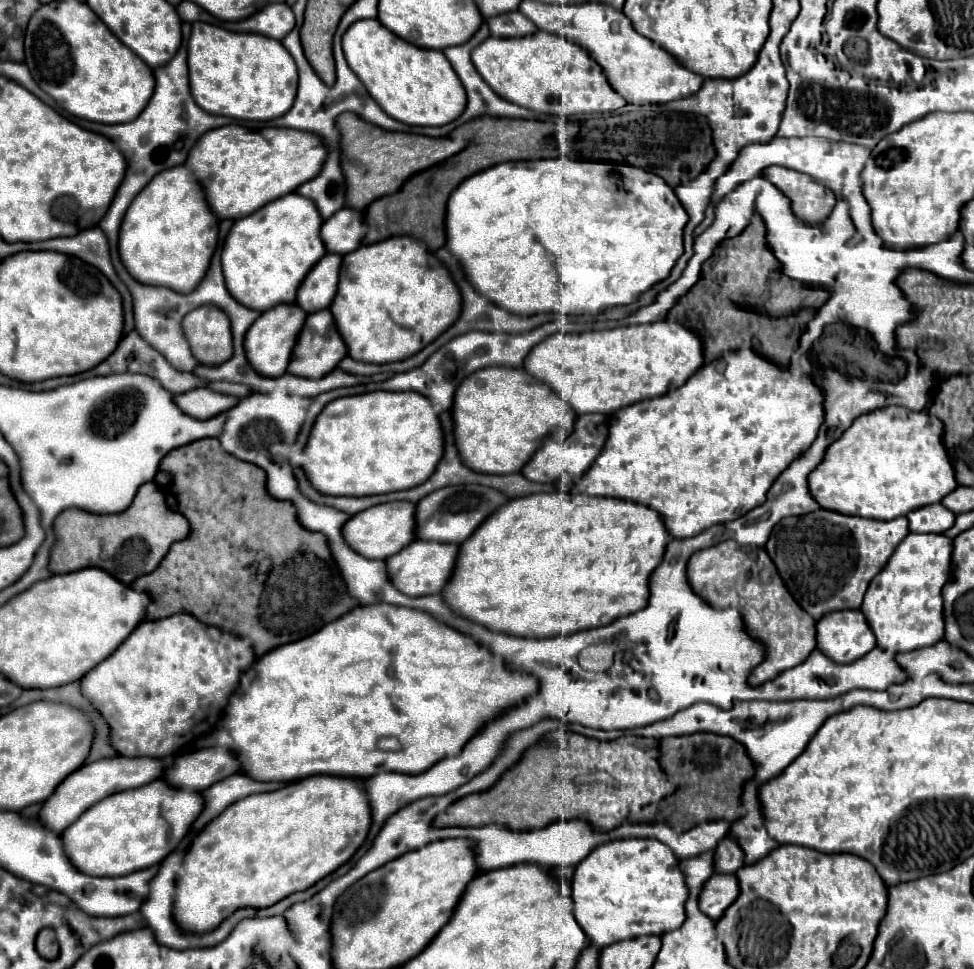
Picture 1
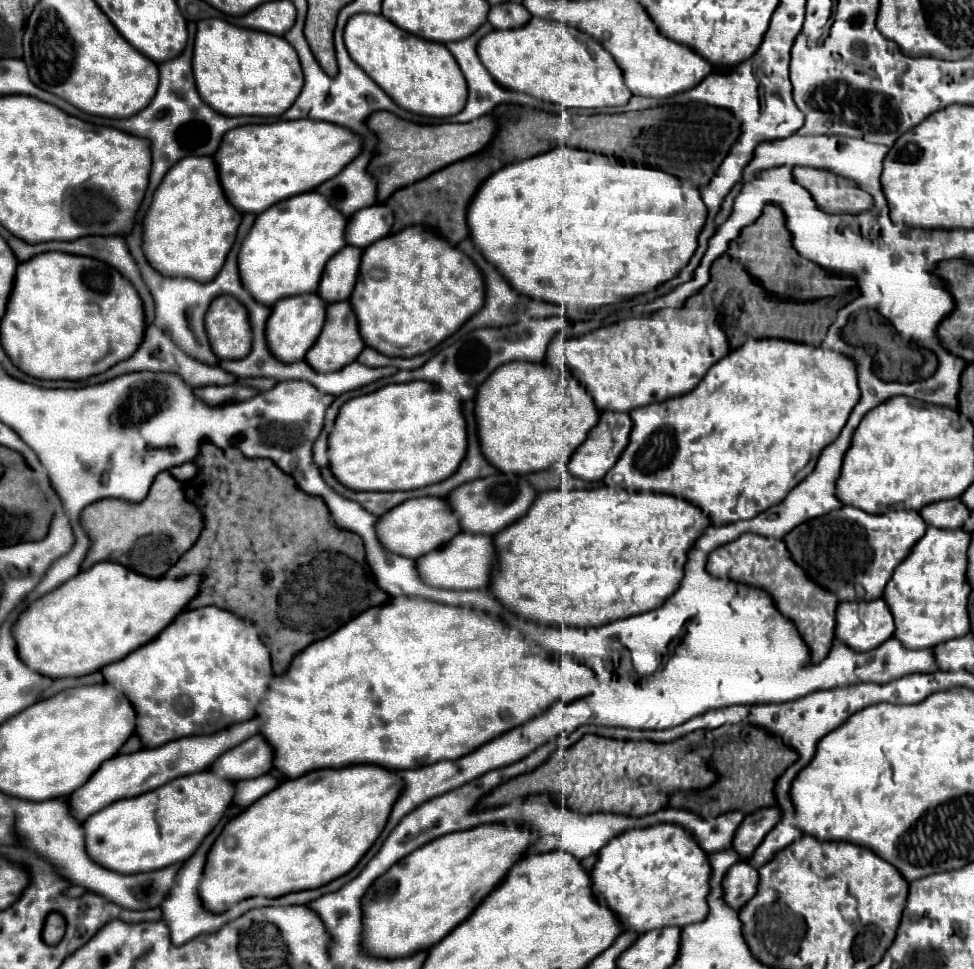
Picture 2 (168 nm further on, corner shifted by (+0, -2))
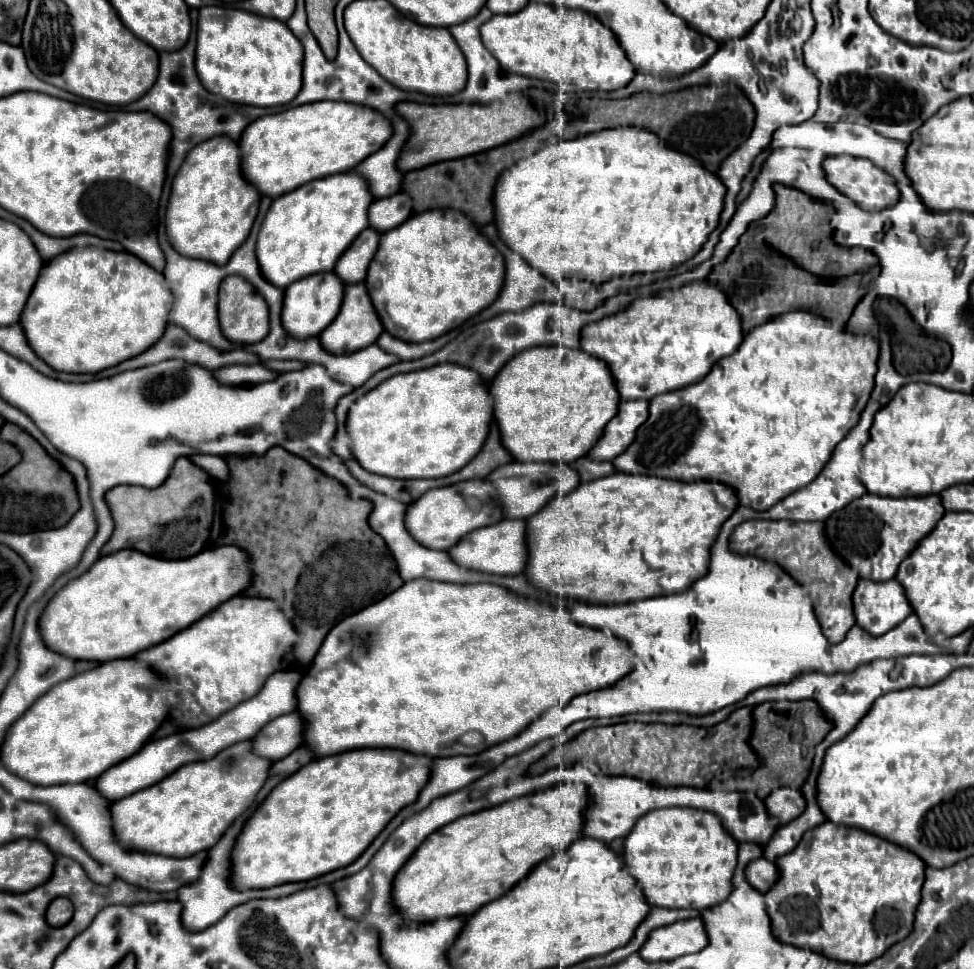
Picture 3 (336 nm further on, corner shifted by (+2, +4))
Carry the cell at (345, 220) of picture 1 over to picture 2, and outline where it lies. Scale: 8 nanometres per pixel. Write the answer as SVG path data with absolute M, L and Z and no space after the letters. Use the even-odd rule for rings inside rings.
M374 204L370 208L362 208L348 222L346 242L358 248L366 248L368 244L386 236L392 224L394 224L394 212L388 206Z

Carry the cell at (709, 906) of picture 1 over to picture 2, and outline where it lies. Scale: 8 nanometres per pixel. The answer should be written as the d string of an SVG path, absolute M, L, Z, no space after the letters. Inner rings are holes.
M746 860L734 864L724 878L724 900L728 906L740 910L758 892L758 870Z

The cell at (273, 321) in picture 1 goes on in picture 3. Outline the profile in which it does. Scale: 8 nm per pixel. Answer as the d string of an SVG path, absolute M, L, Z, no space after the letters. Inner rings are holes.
M334 272L316 274L310 278L302 278L302 282L290 284L284 290L284 302L282 302L284 330L298 340L308 340L318 336L334 320L334 314L338 314L338 306L342 304L342 290L344 286L342 282L338 282L338 276Z

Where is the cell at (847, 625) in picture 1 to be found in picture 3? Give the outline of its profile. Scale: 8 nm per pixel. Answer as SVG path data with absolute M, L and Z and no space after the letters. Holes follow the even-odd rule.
M860 580L852 594L856 626L872 636L886 634L902 620L906 620L912 610L902 594L898 582L870 582Z

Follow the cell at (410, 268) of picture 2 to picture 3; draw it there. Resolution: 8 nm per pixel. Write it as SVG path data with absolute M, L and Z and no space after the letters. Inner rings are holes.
M428 210L410 216L394 230L380 234L380 248L368 266L364 284L372 306L376 308L378 318L390 336L404 342L428 342L454 330L464 320L490 306L502 288L502 280L502 256L482 234L474 230L470 220L462 218L462 214L454 210Z

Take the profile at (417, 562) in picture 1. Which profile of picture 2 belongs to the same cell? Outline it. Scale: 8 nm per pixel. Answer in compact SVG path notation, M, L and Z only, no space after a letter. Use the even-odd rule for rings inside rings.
M460 532L448 544L418 558L418 570L430 586L450 590L488 588L488 572L492 572L492 536L472 536L470 532Z

